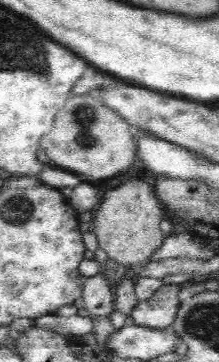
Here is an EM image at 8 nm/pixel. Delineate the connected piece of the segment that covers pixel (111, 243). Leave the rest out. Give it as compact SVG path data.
M126 181L104 195L102 205L92 213L93 235L97 246L106 252L108 259L124 266L126 270L140 266L144 261L150 263L152 255L164 245L161 231L162 220L166 218L152 185L144 181Z

